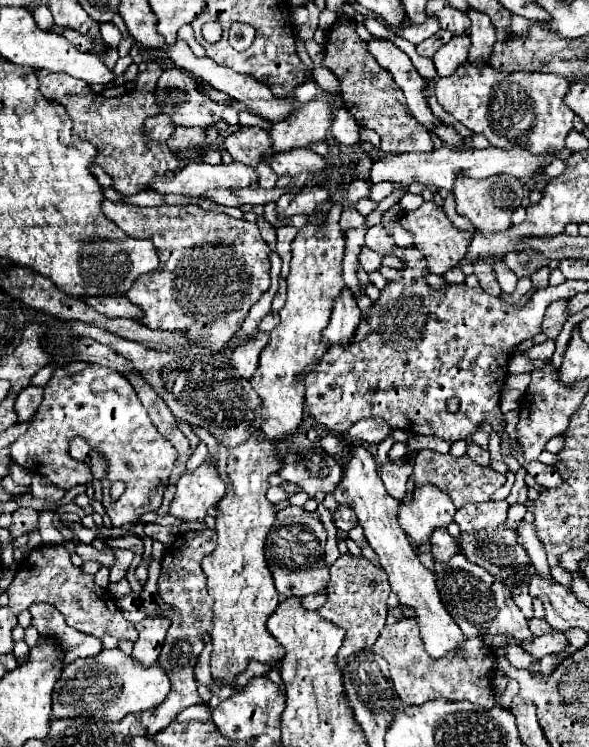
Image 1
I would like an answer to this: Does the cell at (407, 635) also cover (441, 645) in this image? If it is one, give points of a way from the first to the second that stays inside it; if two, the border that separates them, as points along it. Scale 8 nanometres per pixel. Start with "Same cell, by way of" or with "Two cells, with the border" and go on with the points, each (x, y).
Two cells, with the border (413, 617), (416, 618), (421, 642), (424, 642), (424, 649), (432, 659), (447, 658), (449, 654), (464, 656)

